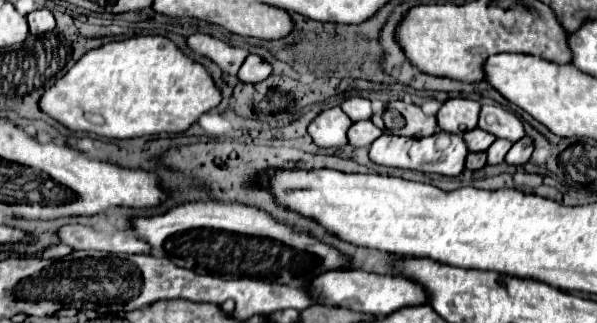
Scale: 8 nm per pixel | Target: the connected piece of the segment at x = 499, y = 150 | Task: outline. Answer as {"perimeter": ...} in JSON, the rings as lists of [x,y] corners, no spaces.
{"perimeter":[[[496,139],[496,141],[490,145],[490,149],[486,151],[486,153],[488,153],[488,165],[498,165],[498,163],[502,163],[504,157],[506,157],[506,153],[510,151],[510,147],[512,147],[512,141]]]}

